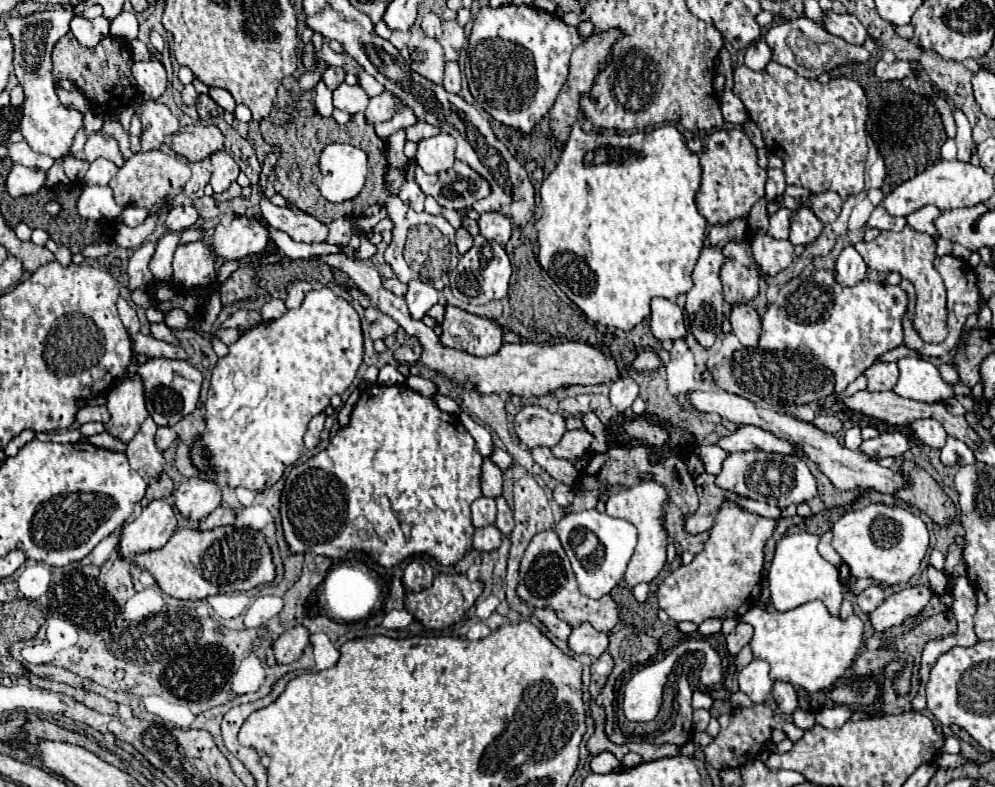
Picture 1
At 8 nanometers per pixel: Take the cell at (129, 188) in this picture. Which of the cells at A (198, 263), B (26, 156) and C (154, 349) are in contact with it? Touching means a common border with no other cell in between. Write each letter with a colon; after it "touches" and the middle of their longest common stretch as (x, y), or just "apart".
A: apart
B: apart
C: apart

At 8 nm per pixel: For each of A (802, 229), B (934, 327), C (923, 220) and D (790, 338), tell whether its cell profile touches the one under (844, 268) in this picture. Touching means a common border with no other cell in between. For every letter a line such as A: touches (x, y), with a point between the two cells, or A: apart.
A: apart
B: touches (862, 258)
C: apart
D: touches (847, 286)

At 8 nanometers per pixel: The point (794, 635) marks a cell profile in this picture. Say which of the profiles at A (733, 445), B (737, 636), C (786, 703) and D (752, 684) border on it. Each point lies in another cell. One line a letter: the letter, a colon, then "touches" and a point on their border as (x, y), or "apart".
A: apart
B: touches (752, 628)
C: touches (786, 682)
D: touches (767, 665)

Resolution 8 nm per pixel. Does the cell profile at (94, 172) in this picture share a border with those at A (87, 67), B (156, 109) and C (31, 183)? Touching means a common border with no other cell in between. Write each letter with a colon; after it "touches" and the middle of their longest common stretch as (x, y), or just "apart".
A: apart
B: apart
C: apart

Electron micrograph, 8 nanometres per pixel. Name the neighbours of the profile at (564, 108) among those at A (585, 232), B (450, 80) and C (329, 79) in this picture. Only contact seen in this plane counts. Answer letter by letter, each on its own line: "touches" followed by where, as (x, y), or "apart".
A: touches (569, 133)
B: apart
C: apart

